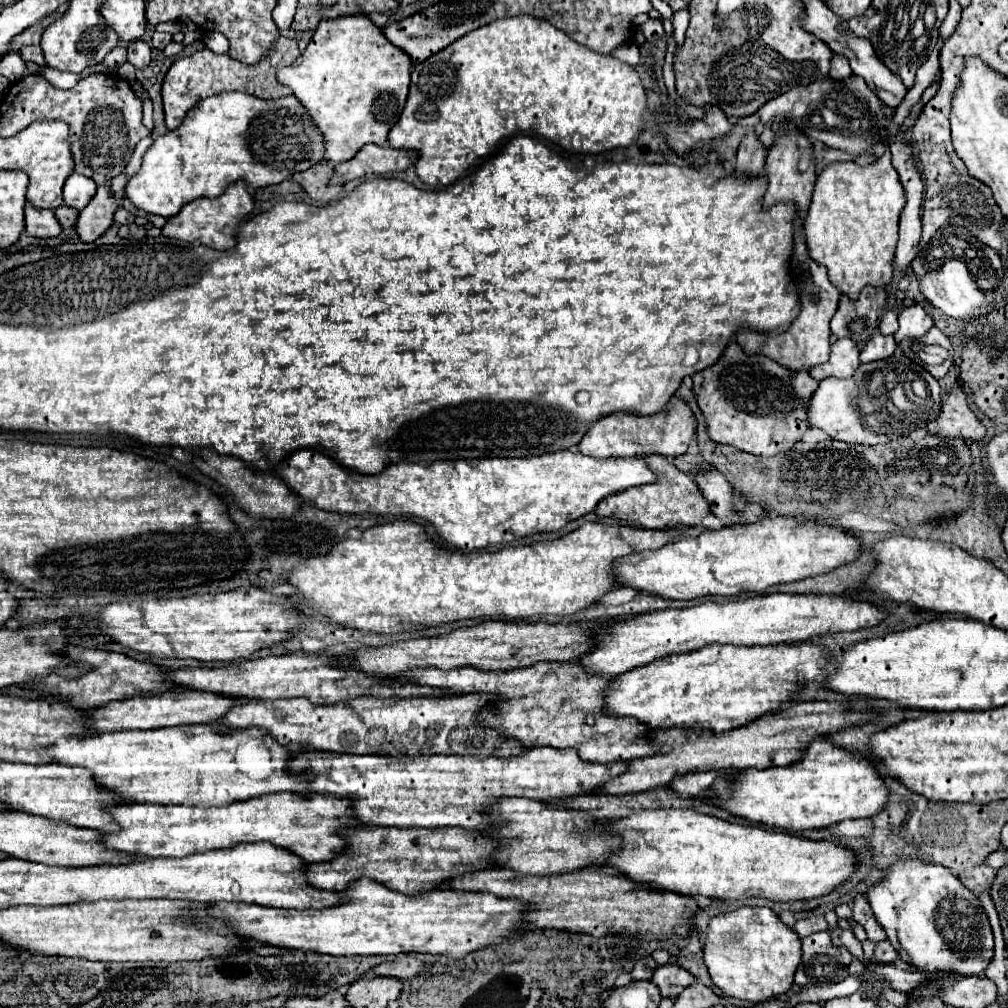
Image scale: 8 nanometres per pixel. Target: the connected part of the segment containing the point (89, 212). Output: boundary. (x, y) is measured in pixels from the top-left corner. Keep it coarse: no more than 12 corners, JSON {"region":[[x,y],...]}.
{"region":[[100,184],[78,216],[80,240],[92,242],[114,222],[118,198]]}

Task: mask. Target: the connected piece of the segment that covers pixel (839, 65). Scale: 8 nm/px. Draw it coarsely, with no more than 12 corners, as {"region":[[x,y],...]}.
{"region":[[832,56],[832,80],[846,80],[852,76],[848,58]]}

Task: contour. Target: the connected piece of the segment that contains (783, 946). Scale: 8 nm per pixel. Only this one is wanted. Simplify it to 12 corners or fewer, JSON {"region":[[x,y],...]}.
{"region":[[766,906],[710,918],[704,964],[726,996],[788,992],[800,936]]}

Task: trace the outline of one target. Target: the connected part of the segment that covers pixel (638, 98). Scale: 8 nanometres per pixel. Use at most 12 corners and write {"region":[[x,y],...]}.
{"region":[[542,18],[412,70],[390,146],[448,186],[520,132],[644,130],[636,70]]}

